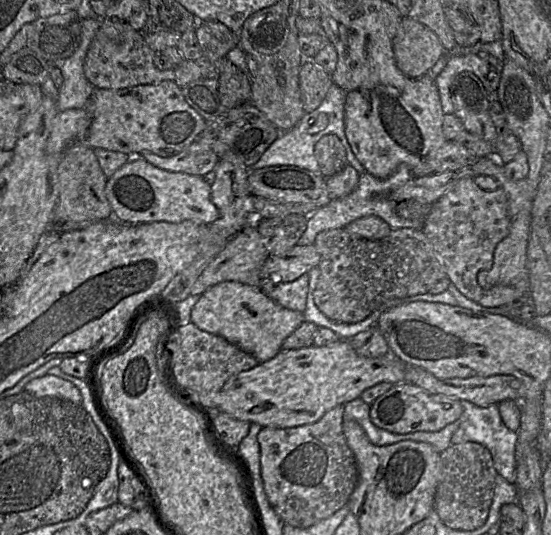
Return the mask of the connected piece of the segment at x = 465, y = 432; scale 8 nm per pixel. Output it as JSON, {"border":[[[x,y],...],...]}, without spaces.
{"border":[[[462,402],[462,405],[464,410],[458,419],[459,426],[451,437],[451,445],[472,442],[484,446],[492,456],[493,465],[498,476],[508,481],[515,481],[517,432],[511,431],[505,426],[497,404],[485,408],[478,407],[470,402]]]}

